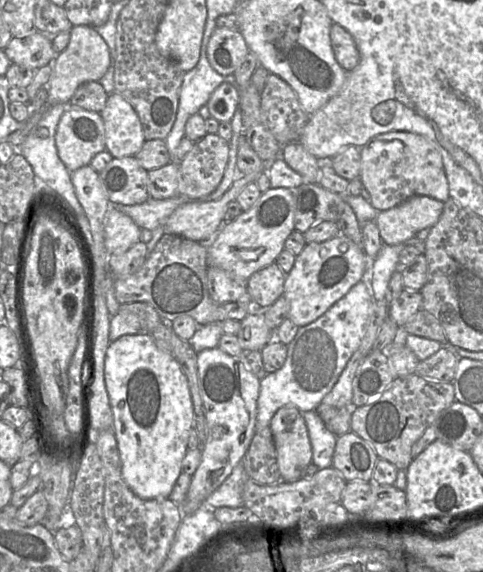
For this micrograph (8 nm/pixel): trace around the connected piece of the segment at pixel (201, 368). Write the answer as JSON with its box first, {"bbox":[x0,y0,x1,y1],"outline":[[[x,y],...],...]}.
{"bbox":[181,347,260,514],"outline":[[[218,347],[204,349],[197,354],[198,379],[204,415],[207,423],[207,441],[202,449],[202,459],[192,476],[186,500],[181,507],[183,514],[192,514],[203,506],[207,498],[228,478],[237,464],[242,462],[256,433],[257,402],[260,381],[244,363],[242,357],[232,357]]]}

